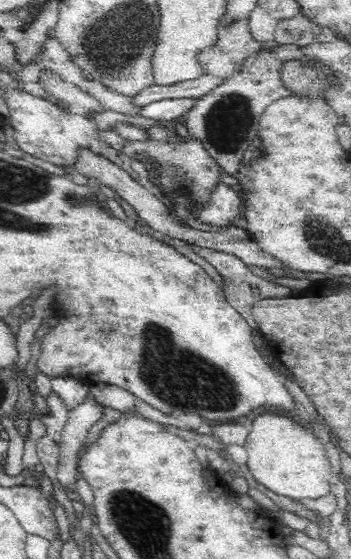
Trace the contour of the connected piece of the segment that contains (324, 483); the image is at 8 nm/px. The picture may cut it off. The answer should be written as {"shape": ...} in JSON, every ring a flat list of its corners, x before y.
{"shape":[[274,412,258,414,252,418,242,447,247,454,250,474,268,490,292,500,314,500,330,492,330,460,321,439,292,420,292,417]]}

